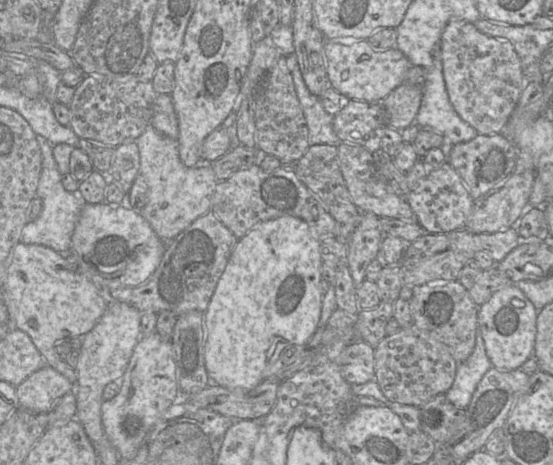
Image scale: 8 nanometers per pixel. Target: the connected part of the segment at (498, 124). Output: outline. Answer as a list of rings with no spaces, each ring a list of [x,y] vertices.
[[[450,19],[441,35],[441,54],[447,93],[457,114],[478,134],[501,133],[525,88],[520,58],[513,45],[480,32],[469,21]]]

